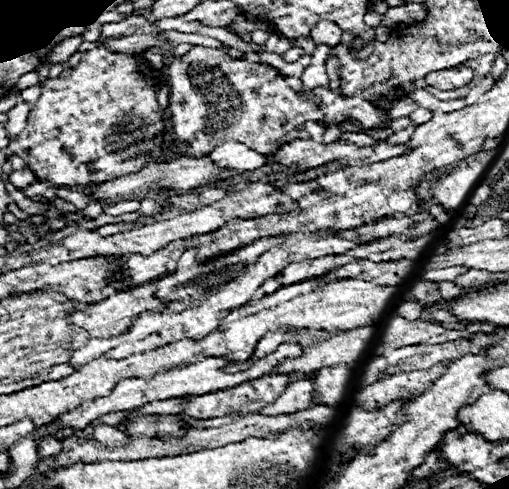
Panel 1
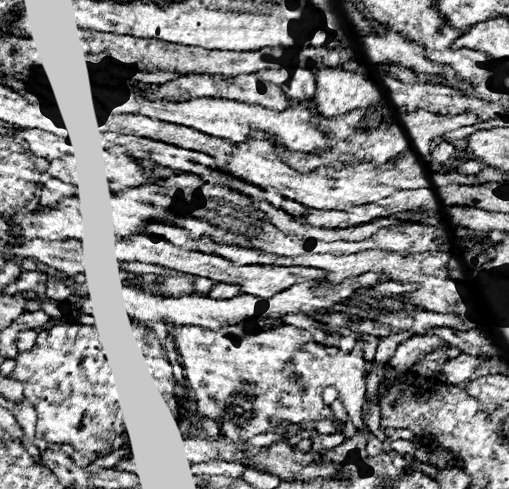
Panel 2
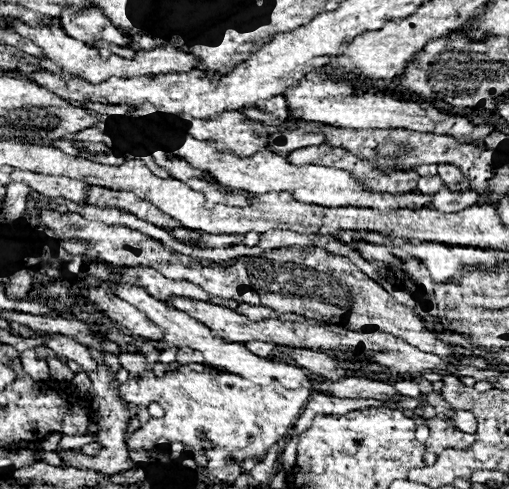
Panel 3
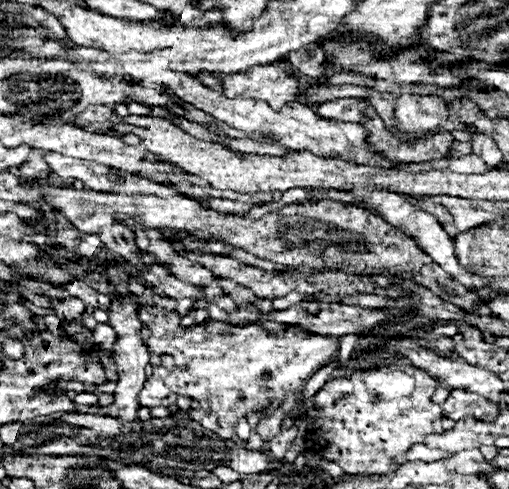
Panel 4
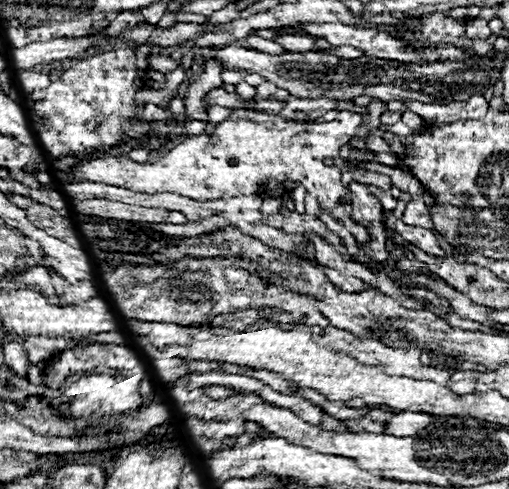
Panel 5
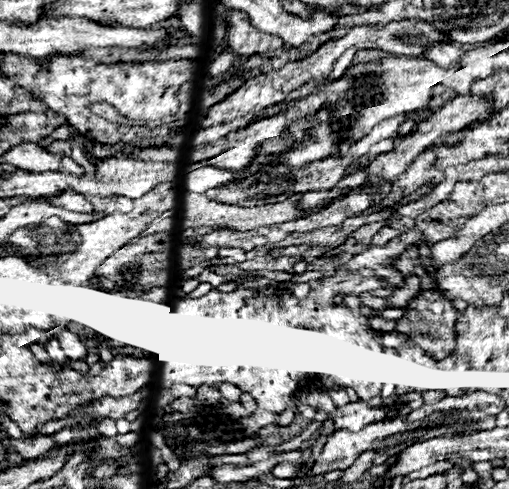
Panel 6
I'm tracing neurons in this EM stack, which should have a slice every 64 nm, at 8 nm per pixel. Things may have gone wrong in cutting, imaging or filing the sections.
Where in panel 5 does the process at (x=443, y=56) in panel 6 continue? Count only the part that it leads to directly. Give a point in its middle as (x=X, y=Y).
(x=404, y=422)

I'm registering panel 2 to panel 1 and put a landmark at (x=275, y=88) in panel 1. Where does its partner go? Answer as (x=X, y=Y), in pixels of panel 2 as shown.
(x=309, y=395)

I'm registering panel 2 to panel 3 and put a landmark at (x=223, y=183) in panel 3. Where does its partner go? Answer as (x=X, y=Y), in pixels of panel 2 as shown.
(x=329, y=155)

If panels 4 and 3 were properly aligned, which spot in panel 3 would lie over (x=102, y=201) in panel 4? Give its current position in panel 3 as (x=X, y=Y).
(x=86, y=222)

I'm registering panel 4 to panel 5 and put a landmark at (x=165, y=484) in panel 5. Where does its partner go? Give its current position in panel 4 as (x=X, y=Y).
(x=352, y=17)

